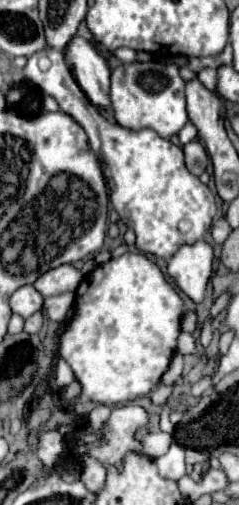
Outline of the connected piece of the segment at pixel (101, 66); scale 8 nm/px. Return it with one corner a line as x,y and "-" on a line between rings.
73,37
67,47
67,63
73,69
73,75
87,95
87,99
97,105
105,107
111,113
111,101
109,101
109,67
107,61
97,49
85,41
83,37

